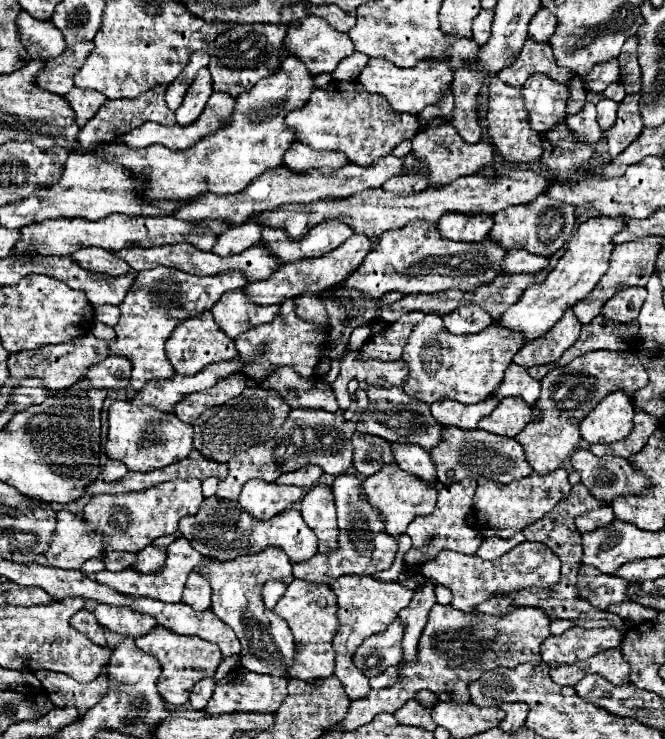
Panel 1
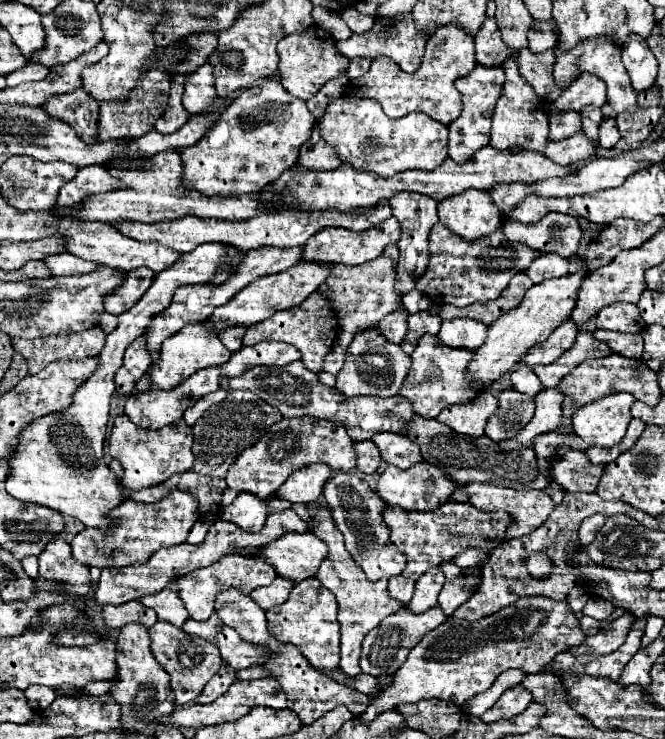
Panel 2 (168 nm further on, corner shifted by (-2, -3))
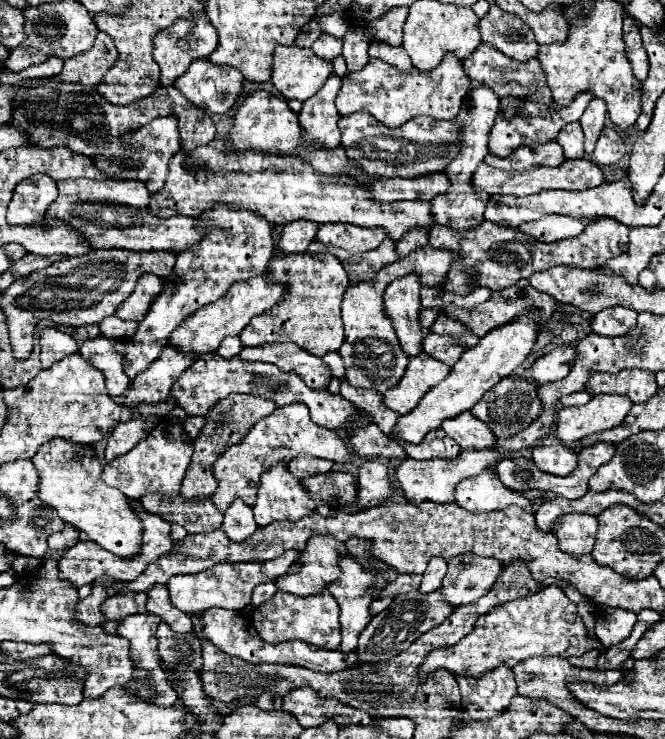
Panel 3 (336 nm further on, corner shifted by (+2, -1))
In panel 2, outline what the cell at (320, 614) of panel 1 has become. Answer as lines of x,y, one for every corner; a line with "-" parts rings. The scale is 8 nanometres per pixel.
312,577
294,585
286,603
268,609
266,621
270,633
282,635
282,641
286,643
294,643
314,669
332,673
338,669
340,661
340,627
336,621
336,611
338,605
334,595
326,587
322,587
322,583
318,583
316,577

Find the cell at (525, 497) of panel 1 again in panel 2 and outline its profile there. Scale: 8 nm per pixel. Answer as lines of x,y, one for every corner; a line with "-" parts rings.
468,483
466,491
468,491
468,497
470,497
470,503
476,509
480,509
480,511
506,511
512,517
512,523
506,529
506,539
530,535
534,529
538,529
548,519
548,515
556,507
552,497
544,489
540,489
540,491
536,491
536,489
514,491
514,489
498,487
498,485
492,485
492,483

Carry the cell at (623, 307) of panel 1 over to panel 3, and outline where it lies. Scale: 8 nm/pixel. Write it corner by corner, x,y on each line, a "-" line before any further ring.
610,307
596,313
590,319
590,327
592,327
592,333
598,333
604,337
620,337
620,335
630,333
630,329
634,329
636,317
638,313
634,313
632,309

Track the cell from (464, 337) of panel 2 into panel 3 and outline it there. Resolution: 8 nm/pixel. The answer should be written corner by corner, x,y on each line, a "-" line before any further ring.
430,333
424,339
424,353
446,363
448,367
452,367
460,359
462,351
464,349
458,345
458,341
454,341
454,337
442,337
442,335

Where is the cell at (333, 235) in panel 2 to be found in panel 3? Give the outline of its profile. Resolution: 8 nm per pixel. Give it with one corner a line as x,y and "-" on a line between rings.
320,225
316,239
328,247
364,253
376,249
386,239
386,233
382,233
382,229
362,229
358,225

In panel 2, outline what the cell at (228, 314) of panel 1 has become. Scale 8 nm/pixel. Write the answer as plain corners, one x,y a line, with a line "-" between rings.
236,325
236,327
228,327
228,329
218,331
218,335
220,335
220,341
226,345
226,349
234,353
242,347
242,337
244,337
246,329
248,327
244,327
244,325

